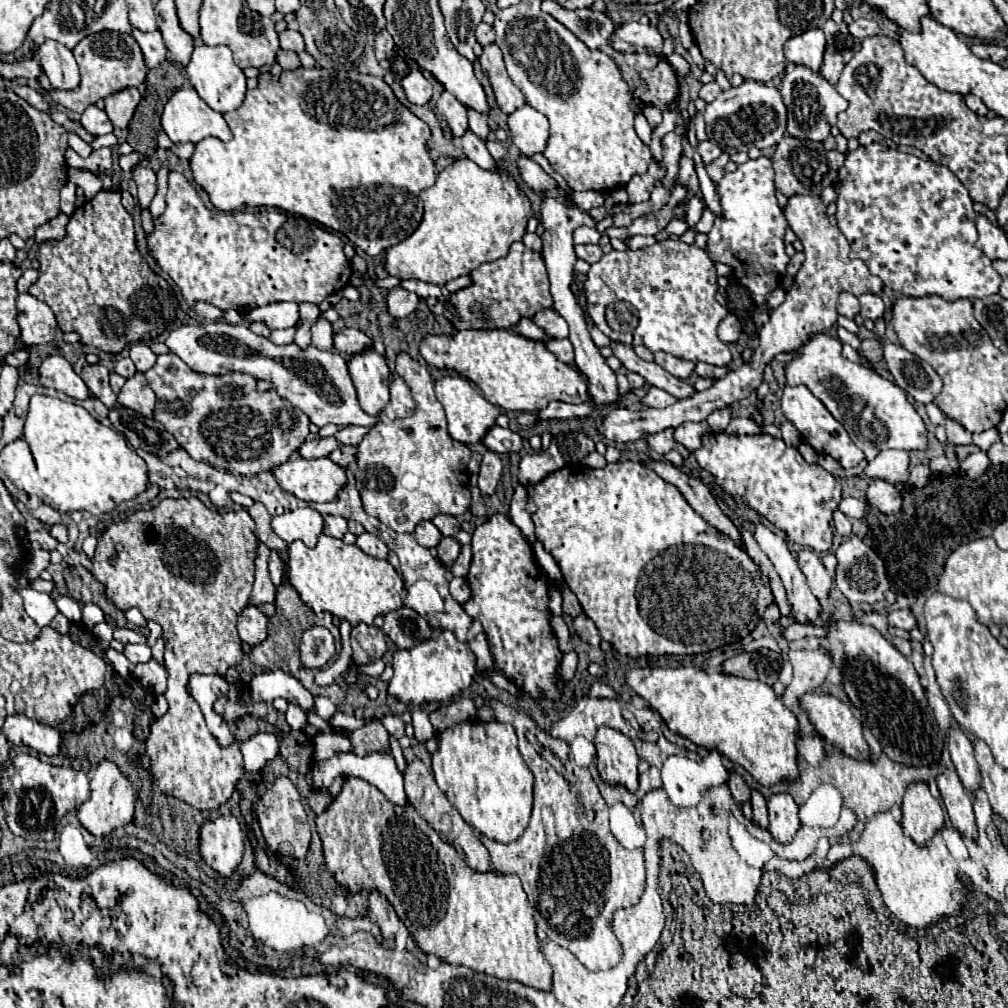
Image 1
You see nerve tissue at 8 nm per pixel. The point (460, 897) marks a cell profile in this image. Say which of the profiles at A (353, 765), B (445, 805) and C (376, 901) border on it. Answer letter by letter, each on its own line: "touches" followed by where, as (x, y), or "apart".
A: touches (377, 789)
B: touches (445, 840)
C: touches (389, 902)

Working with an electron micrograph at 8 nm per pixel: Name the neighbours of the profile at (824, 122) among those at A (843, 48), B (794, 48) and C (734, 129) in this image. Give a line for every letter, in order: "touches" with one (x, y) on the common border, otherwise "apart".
A: touches (827, 80)
B: touches (807, 67)
C: touches (785, 107)

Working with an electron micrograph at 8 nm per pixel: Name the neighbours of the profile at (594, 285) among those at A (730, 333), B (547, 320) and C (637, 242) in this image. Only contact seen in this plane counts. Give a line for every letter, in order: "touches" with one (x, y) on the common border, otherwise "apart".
A: touches (717, 330)
B: apart
C: touches (643, 247)

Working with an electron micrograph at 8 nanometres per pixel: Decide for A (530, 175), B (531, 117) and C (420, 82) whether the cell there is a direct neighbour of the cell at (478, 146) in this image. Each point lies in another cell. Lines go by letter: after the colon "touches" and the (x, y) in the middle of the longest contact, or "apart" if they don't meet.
A: apart
B: apart
C: apart

